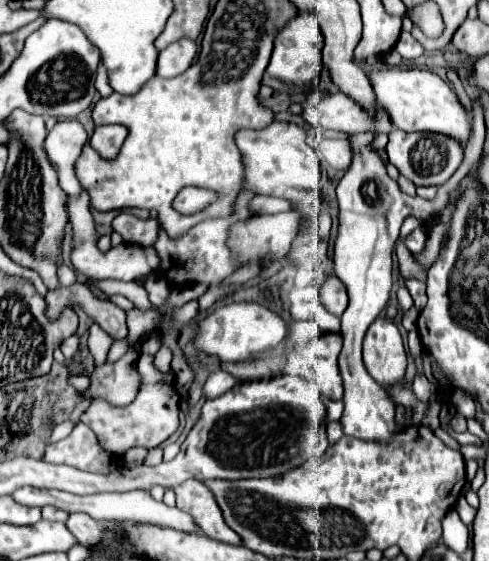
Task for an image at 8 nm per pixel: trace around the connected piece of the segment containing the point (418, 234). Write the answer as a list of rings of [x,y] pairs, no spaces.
[[[419,227],[419,229],[415,229],[407,239],[405,239],[405,245],[409,247],[409,251],[411,253],[421,253],[421,249],[425,249],[425,241],[423,241],[423,235],[425,235],[425,229],[423,227]]]

